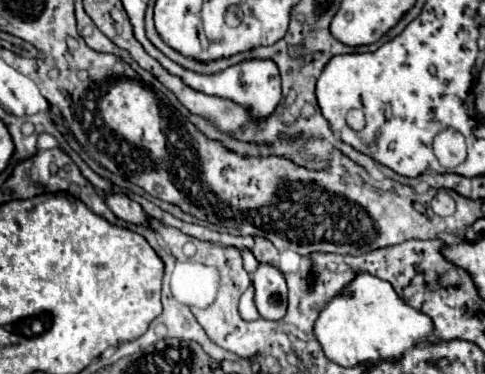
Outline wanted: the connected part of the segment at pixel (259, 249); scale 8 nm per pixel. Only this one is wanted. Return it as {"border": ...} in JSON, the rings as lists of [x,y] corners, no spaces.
{"border":[[[254,237],[252,253],[260,263],[276,263],[276,267],[278,267],[278,251],[272,245],[272,241],[268,241],[264,237]]]}

